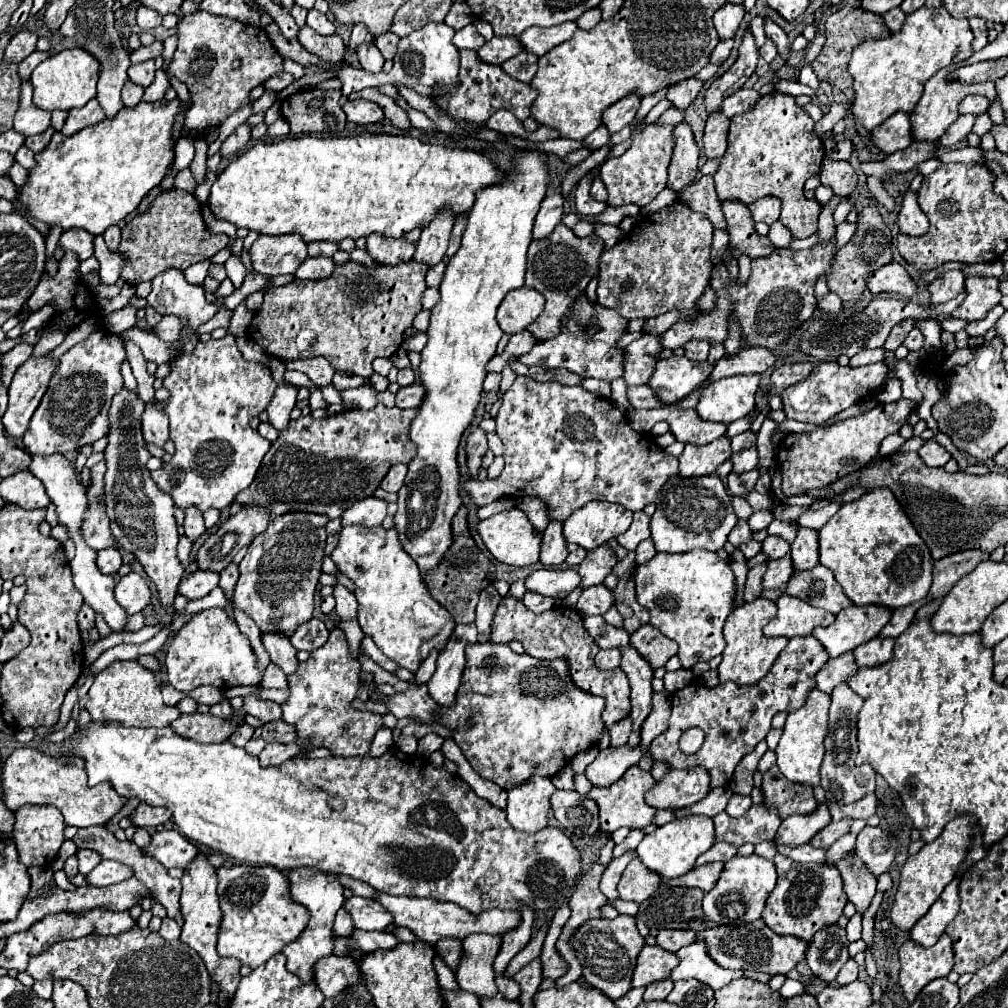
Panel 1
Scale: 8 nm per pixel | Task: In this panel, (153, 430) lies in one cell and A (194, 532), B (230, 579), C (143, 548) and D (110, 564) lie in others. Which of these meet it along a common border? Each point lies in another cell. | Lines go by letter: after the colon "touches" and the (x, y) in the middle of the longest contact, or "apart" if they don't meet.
A: apart
B: apart
C: touches (139, 423)
D: apart

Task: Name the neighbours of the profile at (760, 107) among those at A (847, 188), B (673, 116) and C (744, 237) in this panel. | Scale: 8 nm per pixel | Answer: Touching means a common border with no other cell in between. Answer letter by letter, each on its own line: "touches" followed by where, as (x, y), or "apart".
A: touches (820, 167)
B: apart
C: touches (736, 200)

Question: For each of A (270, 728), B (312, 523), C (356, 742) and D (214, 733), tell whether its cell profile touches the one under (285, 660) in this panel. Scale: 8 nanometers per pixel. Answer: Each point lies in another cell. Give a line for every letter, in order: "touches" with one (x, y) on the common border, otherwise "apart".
A: apart
B: touches (276, 631)
C: touches (295, 669)
D: apart

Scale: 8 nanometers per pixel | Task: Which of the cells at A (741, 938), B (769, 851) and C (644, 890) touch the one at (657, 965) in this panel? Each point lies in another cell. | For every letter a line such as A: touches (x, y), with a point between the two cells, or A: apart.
A: apart
B: apart
C: apart

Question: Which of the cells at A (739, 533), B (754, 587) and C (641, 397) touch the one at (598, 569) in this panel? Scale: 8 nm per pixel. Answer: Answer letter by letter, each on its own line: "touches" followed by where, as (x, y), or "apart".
A: apart
B: apart
C: apart

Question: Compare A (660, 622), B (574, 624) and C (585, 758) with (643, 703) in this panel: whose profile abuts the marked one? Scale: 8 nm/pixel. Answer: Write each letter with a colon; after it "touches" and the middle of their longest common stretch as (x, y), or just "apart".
A: apart
B: touches (629, 687)
C: apart

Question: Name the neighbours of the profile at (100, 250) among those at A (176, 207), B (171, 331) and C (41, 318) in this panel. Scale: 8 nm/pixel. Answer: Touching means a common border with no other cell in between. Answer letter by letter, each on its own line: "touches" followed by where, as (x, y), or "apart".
A: touches (124, 262)
B: apart
C: apart

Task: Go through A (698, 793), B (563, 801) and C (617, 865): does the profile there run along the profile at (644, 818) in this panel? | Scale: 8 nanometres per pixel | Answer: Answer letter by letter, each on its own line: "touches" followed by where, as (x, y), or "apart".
A: touches (645, 798)
B: touches (597, 809)
C: apart

